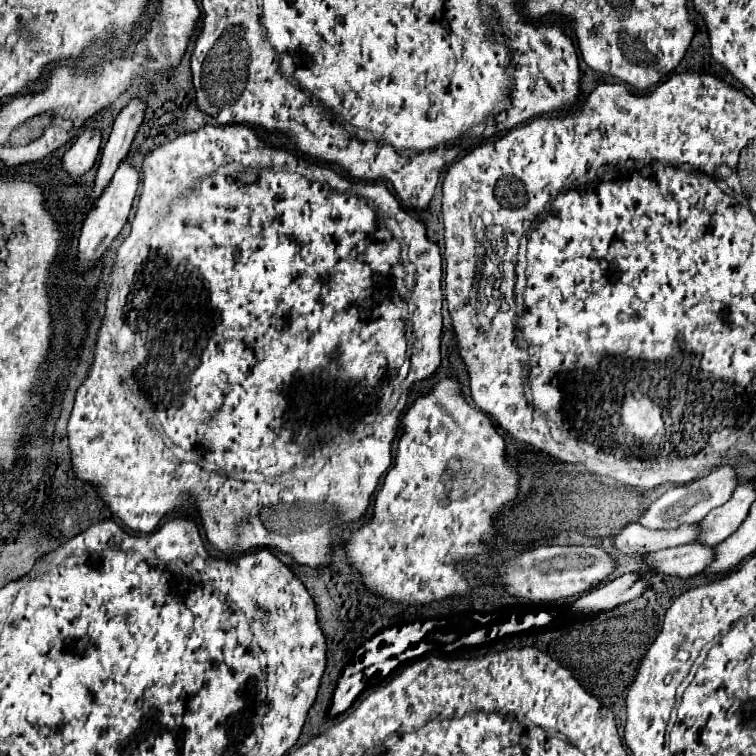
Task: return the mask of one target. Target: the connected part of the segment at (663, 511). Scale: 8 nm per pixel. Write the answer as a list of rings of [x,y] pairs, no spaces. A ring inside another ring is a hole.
[[[722,463],[722,465],[714,467],[706,477],[700,477],[700,479],[690,481],[690,483],[668,489],[660,499],[656,499],[648,507],[648,511],[640,517],[638,523],[642,523],[644,527],[650,527],[650,529],[672,529],[672,527],[678,527],[682,523],[698,523],[712,509],[726,503],[732,497],[736,487],[738,487],[736,467],[730,465],[730,463]]]

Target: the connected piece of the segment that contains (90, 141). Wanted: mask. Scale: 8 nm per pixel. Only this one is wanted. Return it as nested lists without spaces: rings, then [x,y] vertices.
[[[88,127],[84,129],[78,139],[72,143],[72,147],[64,153],[64,169],[70,175],[82,175],[86,173],[100,151],[100,143],[102,143],[102,133],[96,127]]]

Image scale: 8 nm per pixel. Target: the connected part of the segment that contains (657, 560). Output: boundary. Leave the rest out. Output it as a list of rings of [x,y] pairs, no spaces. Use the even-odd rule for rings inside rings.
[[[686,543],[672,549],[662,549],[648,555],[650,569],[664,575],[678,575],[678,577],[692,577],[702,573],[716,557],[714,545],[704,543]]]

